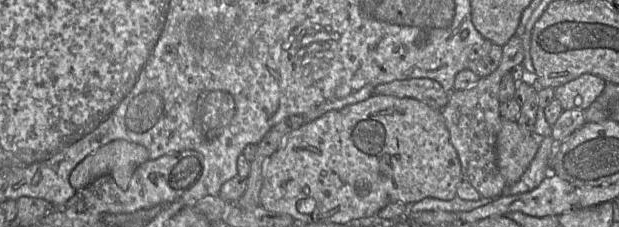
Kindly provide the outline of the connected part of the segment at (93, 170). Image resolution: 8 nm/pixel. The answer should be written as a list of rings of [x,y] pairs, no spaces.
[[[123,139],[111,141],[85,157],[71,172],[69,181],[77,191],[84,189],[90,183],[103,175],[110,175],[121,188],[127,188],[134,170],[149,159],[149,152],[141,144]]]

